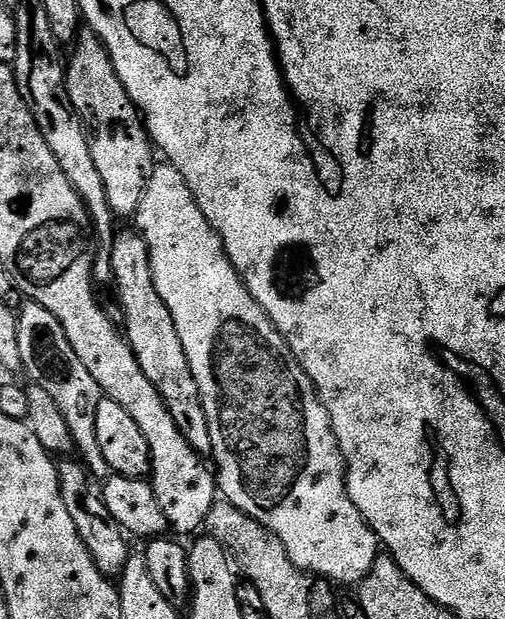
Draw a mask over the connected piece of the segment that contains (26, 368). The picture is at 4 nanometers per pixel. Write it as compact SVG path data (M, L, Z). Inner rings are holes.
M23 302L18 311L18 324L24 375L30 378L29 382L33 386L44 389L44 393L52 397L52 401L56 403L56 409L64 415L64 421L68 421L68 429L72 433L77 454L91 468L101 468L102 454L100 445L96 441L96 409L99 401L104 398L104 393L100 385L96 385L96 377L92 377L84 361L76 357L76 349L72 349L72 341L68 341L64 325L60 325L60 321L56 321L56 317L52 317L52 313L44 309L44 305Z

